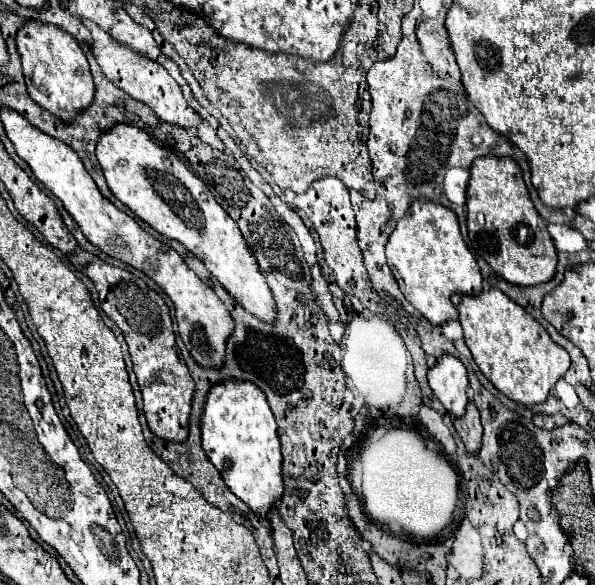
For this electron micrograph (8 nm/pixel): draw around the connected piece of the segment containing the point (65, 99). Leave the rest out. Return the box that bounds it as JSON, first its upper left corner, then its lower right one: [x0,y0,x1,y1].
[17,20,95,122]

